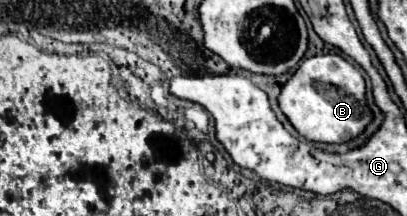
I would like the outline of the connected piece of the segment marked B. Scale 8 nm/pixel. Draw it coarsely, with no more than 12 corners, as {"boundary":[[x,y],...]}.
{"boundary":[[337,54],[301,62],[279,108],[303,138],[341,144],[373,122]]}

